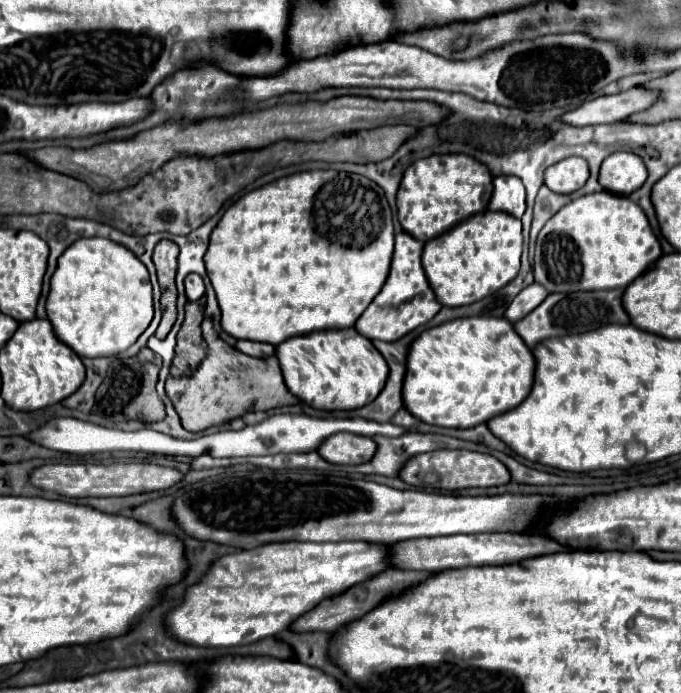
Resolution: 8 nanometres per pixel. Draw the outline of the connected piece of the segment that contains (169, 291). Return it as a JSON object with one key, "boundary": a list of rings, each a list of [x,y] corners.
{"boundary":[[[161,240],[155,246],[153,252],[153,262],[157,268],[157,278],[159,278],[159,286],[161,286],[161,306],[163,306],[163,318],[161,324],[155,332],[157,338],[165,338],[177,318],[177,310],[175,310],[175,298],[177,298],[177,288],[175,288],[175,274],[177,274],[177,256],[179,256],[179,248],[175,242],[171,240]]]}

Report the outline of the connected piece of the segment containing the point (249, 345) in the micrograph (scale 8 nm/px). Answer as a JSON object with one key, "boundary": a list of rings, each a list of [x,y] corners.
{"boundary":[[[239,340],[239,342],[235,344],[235,348],[237,348],[237,350],[241,350],[241,352],[245,352],[245,354],[249,354],[249,356],[259,356],[259,358],[275,354],[275,346],[273,346],[273,344],[267,344],[267,342]]]}

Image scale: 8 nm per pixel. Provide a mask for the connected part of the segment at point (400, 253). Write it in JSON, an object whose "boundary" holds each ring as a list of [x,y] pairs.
{"boundary":[[[405,232],[395,234],[395,252],[393,252],[389,276],[387,276],[381,292],[373,298],[369,308],[355,322],[355,328],[369,340],[395,342],[401,336],[415,330],[417,326],[429,322],[441,310],[441,304],[435,298],[435,294],[429,286],[429,280],[423,272],[421,252],[423,252],[423,242],[415,240],[411,234],[405,234]]]}

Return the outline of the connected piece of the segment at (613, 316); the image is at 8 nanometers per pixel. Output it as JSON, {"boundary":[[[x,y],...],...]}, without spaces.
{"boundary":[[[615,288],[611,292],[571,292],[571,294],[549,294],[535,312],[515,322],[517,334],[525,340],[529,348],[535,348],[541,340],[565,334],[589,332],[607,324],[629,324],[629,316],[621,304],[623,288]]]}

